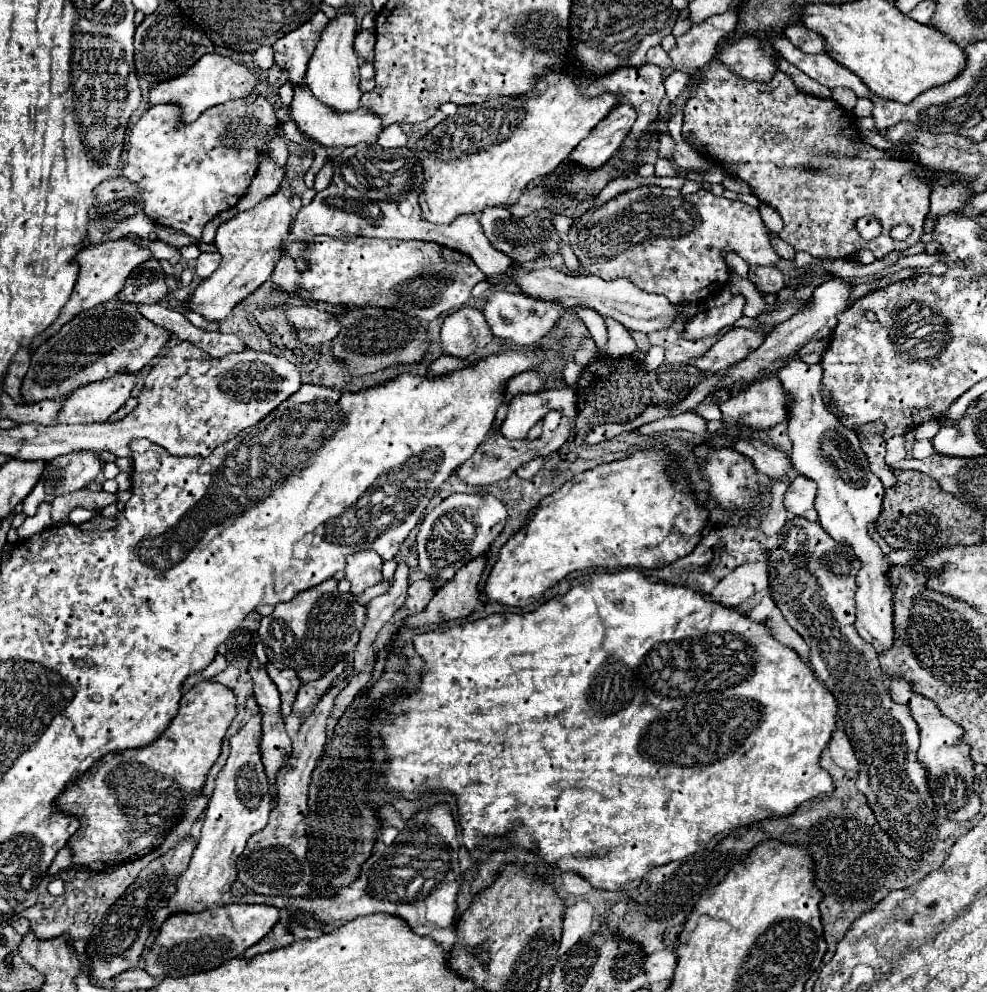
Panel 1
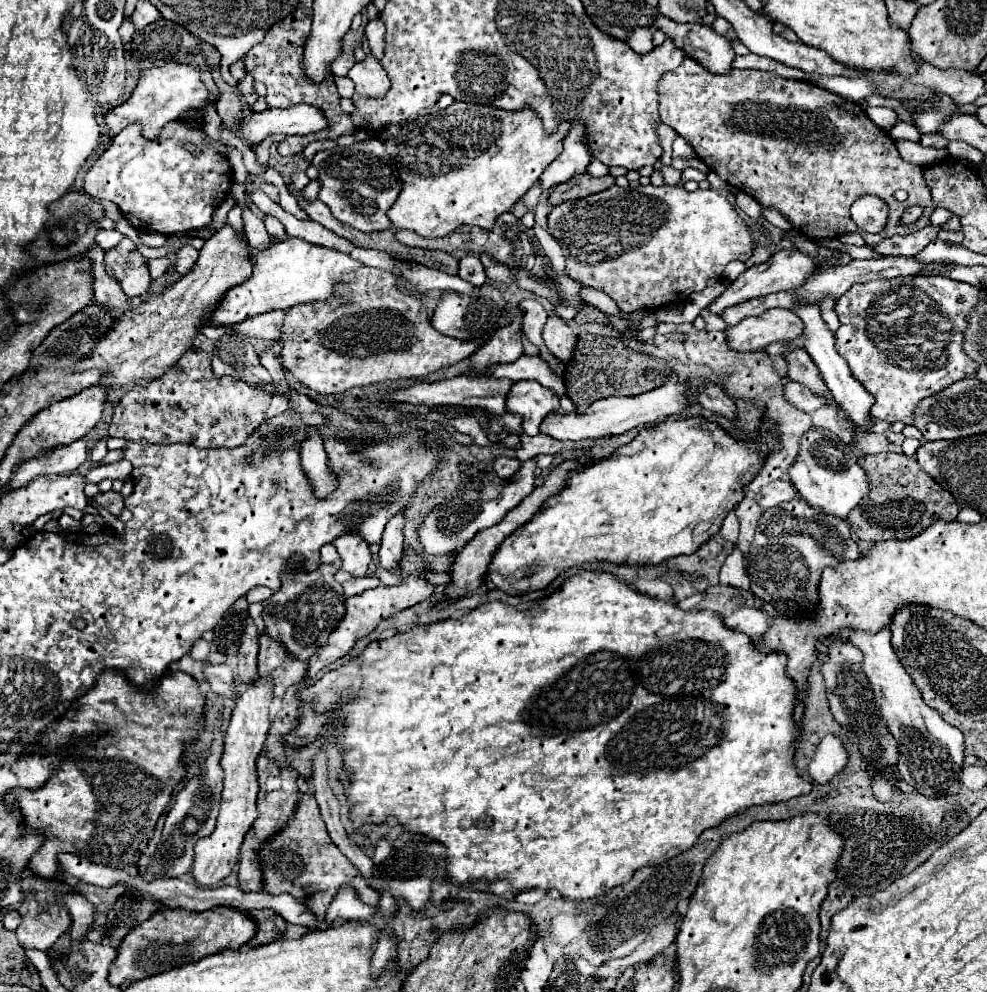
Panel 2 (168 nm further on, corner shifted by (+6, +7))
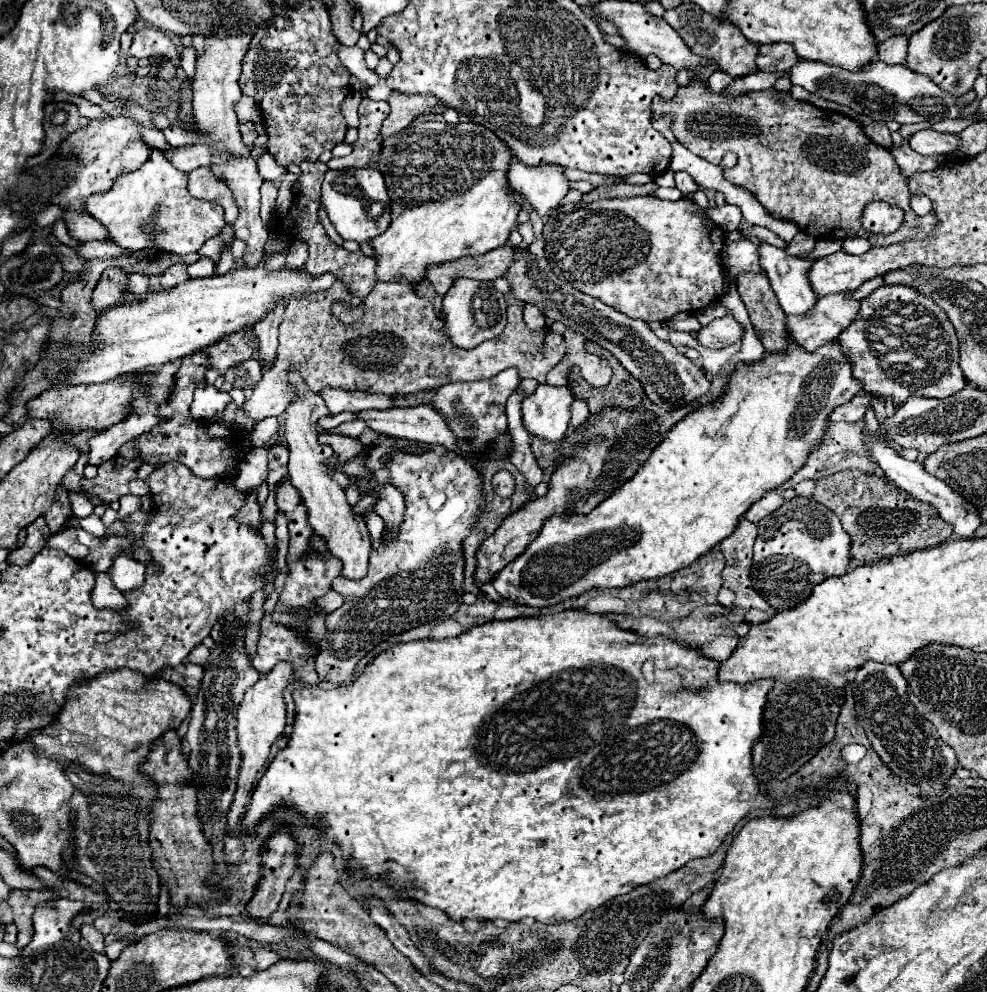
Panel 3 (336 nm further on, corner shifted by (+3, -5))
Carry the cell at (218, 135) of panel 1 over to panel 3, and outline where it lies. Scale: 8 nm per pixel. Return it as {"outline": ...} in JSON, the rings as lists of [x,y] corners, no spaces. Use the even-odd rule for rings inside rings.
{"outline":[[[153,148],[149,160],[139,170],[119,174],[111,190],[91,194],[87,212],[109,230],[111,240],[121,248],[159,248],[173,254],[197,252],[225,224],[223,208],[215,202],[193,198],[187,190],[187,174],[179,172],[159,148]],[[141,222],[149,224],[147,232]]]}

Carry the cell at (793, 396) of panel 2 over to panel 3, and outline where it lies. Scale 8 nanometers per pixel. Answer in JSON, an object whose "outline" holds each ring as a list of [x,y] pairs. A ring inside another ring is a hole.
{"outline":[[[857,394],[853,396],[853,400],[849,400],[847,404],[837,406],[831,414],[829,414],[829,422],[859,422],[863,418],[863,408],[871,406],[871,396],[867,394]]]}

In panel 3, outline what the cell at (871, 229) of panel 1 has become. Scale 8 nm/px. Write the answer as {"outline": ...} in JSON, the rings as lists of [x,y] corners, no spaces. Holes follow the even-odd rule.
{"outline":[[[869,202],[861,212],[861,226],[873,234],[893,234],[903,224],[903,210],[887,202]]]}

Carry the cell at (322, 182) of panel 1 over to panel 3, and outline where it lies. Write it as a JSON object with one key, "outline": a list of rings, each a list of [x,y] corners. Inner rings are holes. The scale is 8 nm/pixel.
{"outline":[[[295,240],[291,246],[289,246],[289,252],[287,252],[287,260],[285,260],[285,268],[303,268],[305,260],[307,260],[307,242],[301,242],[301,240]]]}

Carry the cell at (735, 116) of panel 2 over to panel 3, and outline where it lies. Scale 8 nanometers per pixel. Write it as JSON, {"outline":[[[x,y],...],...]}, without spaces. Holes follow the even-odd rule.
{"outline":[[[693,80],[687,86],[679,86],[677,94],[671,100],[663,100],[657,96],[653,100],[653,118],[661,118],[669,114],[673,118],[671,132],[675,138],[689,148],[699,158],[705,158],[711,164],[721,164],[727,152],[737,156],[737,164],[733,168],[725,168],[723,176],[745,190],[749,190],[767,212],[775,218],[789,220],[799,226],[801,232],[815,236],[815,240],[845,240],[851,236],[865,236],[871,246],[891,246],[903,240],[925,240],[931,236],[933,228],[937,226],[935,212],[925,216],[917,216],[909,206],[909,186],[907,176],[903,176],[901,168],[897,166],[891,150],[875,144],[863,132],[863,126],[839,112],[821,110],[809,102],[799,102],[789,96],[789,92],[749,92],[739,96],[729,96],[725,92],[711,92],[707,82]],[[883,200],[887,204],[899,206],[905,212],[905,220],[893,236],[871,236],[859,224],[859,214],[867,202]]]}

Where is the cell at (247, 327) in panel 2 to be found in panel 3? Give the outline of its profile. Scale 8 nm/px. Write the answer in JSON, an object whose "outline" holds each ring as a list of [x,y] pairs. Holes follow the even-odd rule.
{"outline":[[[235,332],[235,336],[229,336],[227,340],[219,340],[219,344],[213,344],[213,348],[207,348],[205,352],[211,356],[211,366],[219,372],[225,372],[229,366],[235,366],[247,358],[253,356],[253,336],[247,332]]]}

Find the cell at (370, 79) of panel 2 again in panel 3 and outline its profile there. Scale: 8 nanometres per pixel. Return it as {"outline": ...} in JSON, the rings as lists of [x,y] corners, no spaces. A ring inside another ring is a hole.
{"outline":[[[363,98],[359,106],[359,138],[353,144],[353,152],[345,158],[331,158],[327,162],[329,168],[333,170],[343,170],[343,168],[367,168],[371,162],[373,154],[381,152],[381,136],[379,128],[381,122],[389,116],[389,104],[387,102],[377,102],[371,98]]]}

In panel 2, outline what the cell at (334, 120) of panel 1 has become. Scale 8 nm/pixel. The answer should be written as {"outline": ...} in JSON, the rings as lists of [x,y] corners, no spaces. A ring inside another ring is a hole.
{"outline":[[[296,104],[284,110],[264,110],[250,114],[240,122],[240,136],[254,146],[260,146],[270,134],[308,134],[328,126],[324,114],[308,104]]]}

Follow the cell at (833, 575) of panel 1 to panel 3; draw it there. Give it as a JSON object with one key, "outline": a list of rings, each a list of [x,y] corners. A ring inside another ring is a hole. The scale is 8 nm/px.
{"outline":[[[793,498],[777,508],[767,520],[759,522],[751,566],[753,588],[777,612],[795,608],[807,600],[813,588],[827,576],[845,574],[849,568],[849,534],[841,528],[839,518],[815,498]]]}

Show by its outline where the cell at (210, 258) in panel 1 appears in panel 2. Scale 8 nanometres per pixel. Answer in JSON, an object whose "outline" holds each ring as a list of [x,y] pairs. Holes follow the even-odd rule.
{"outline":[[[186,244],[186,246],[182,246],[180,250],[178,250],[178,254],[176,254],[176,260],[174,260],[174,270],[178,272],[178,274],[186,274],[186,272],[190,272],[190,268],[194,266],[194,262],[198,260],[198,250],[194,250],[190,244]]]}

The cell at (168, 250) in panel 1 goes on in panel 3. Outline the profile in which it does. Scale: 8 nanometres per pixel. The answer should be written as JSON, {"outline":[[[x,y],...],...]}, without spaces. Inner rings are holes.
{"outline":[[[131,274],[129,288],[133,294],[147,294],[149,292],[149,276],[145,274]]]}

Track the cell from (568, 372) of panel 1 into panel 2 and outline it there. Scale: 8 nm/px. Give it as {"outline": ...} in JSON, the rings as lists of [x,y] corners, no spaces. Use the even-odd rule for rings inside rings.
{"outline":[[[550,316],[542,328],[542,338],[546,348],[560,360],[568,362],[572,358],[574,346],[576,346],[576,334],[574,330],[560,320],[558,316]]]}

